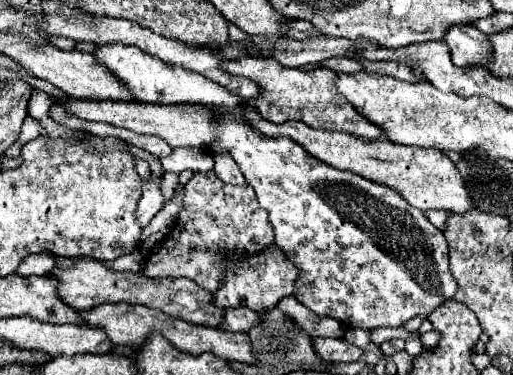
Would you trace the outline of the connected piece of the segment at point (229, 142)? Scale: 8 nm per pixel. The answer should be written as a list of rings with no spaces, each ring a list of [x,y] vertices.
[[[103,43],[93,49],[93,55],[101,67],[123,81],[123,87],[135,101],[141,103],[191,103],[203,105],[217,113],[217,137],[209,143],[209,153],[229,153],[245,175],[247,183],[255,189],[259,205],[269,213],[273,225],[275,245],[285,257],[299,269],[299,291],[295,297],[307,309],[321,317],[333,317],[343,325],[359,329],[375,327],[401,327],[415,315],[427,317],[443,301],[451,299],[457,291],[457,283],[449,271],[447,241],[443,233],[429,223],[429,219],[417,207],[411,207],[395,189],[373,183],[357,173],[335,169],[315,157],[311,157],[299,143],[289,137],[265,137],[255,131],[243,117],[243,103],[219,83],[191,73],[185,67],[163,63],[139,51],[137,47],[123,43]]]

